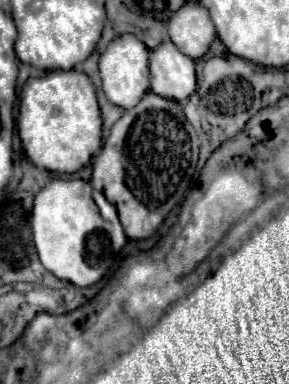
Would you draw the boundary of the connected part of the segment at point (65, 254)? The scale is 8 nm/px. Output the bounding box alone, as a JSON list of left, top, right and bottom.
[32,178,126,288]

